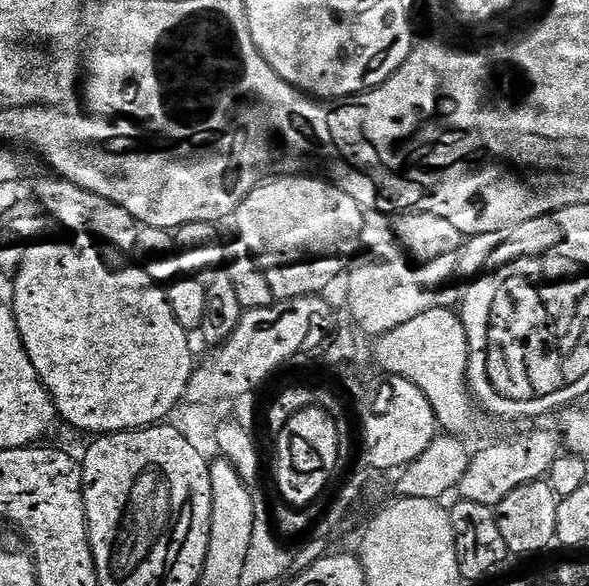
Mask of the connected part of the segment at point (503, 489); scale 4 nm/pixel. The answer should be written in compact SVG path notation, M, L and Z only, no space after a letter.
M525 434L522 438L513 438L510 442L497 442L494 446L485 446L469 459L469 467L463 480L457 485L456 493L464 501L496 507L515 488L528 482L542 481L548 475L551 464L562 457L563 443L560 437L549 434Z

